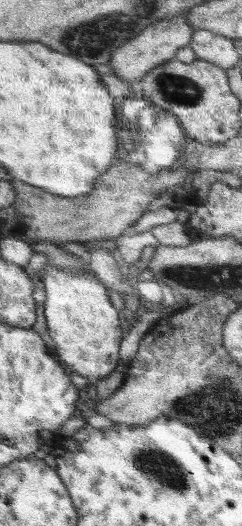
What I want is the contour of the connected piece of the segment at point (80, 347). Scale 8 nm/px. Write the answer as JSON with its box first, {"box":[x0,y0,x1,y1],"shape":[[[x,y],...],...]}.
{"box":[42,264,122,384],"shape":[[[47,264],[42,270],[46,300],[45,318],[50,339],[54,341],[58,359],[72,372],[95,384],[118,367],[118,347],[122,341],[120,319],[116,308],[108,301],[106,286],[95,274],[84,274],[84,269],[73,273]]]}

